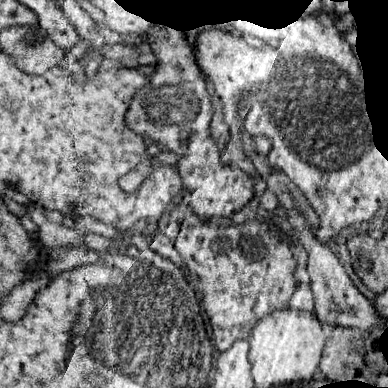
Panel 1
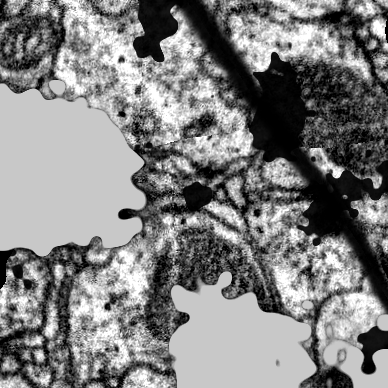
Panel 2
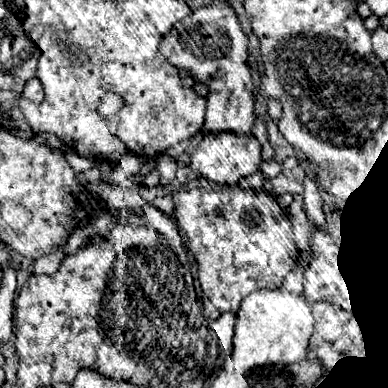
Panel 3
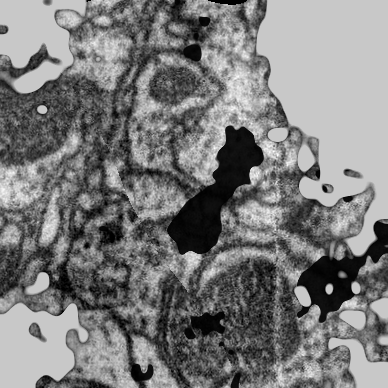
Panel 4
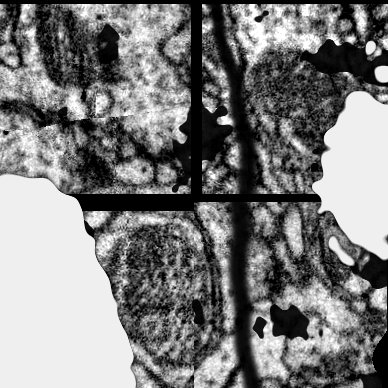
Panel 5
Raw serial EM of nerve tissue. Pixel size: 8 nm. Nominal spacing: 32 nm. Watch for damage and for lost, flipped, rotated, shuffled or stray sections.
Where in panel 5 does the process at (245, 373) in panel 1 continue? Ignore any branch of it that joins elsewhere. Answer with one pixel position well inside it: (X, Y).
(212, 374)

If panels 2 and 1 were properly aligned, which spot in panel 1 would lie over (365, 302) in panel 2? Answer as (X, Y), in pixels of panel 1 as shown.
(295, 325)

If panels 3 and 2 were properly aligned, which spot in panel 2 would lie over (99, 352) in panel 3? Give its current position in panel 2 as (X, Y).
(151, 343)

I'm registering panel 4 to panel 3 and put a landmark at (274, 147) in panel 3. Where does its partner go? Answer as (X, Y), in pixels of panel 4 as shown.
(91, 163)

